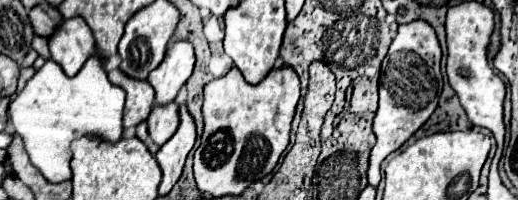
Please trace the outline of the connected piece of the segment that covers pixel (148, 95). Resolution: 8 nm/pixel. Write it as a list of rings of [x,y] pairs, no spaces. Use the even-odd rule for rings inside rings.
[[[120,69],[108,71],[108,79],[126,91],[126,107],[124,107],[124,127],[136,127],[144,119],[148,119],[154,107],[154,89],[148,81],[134,81],[126,77]]]

